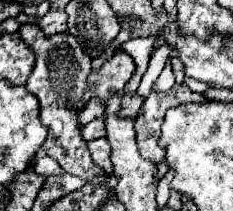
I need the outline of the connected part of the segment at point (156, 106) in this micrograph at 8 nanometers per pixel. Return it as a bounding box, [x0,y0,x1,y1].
[136,85,210,163]

